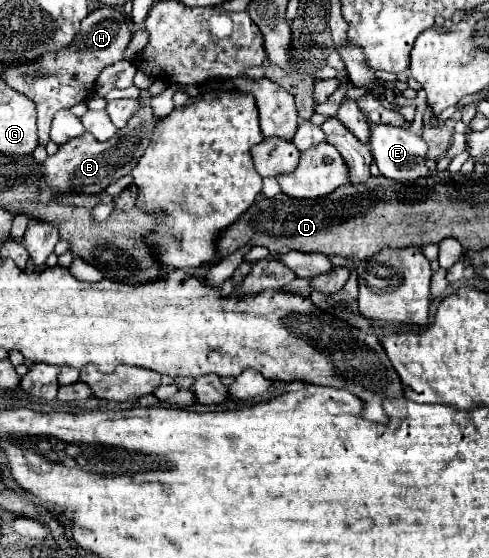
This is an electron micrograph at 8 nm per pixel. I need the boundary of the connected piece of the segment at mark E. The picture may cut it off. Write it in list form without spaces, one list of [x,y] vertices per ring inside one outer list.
[[[372,126],[370,148],[382,176],[404,184],[412,184],[420,176],[430,176],[426,166],[428,146],[406,128]]]

